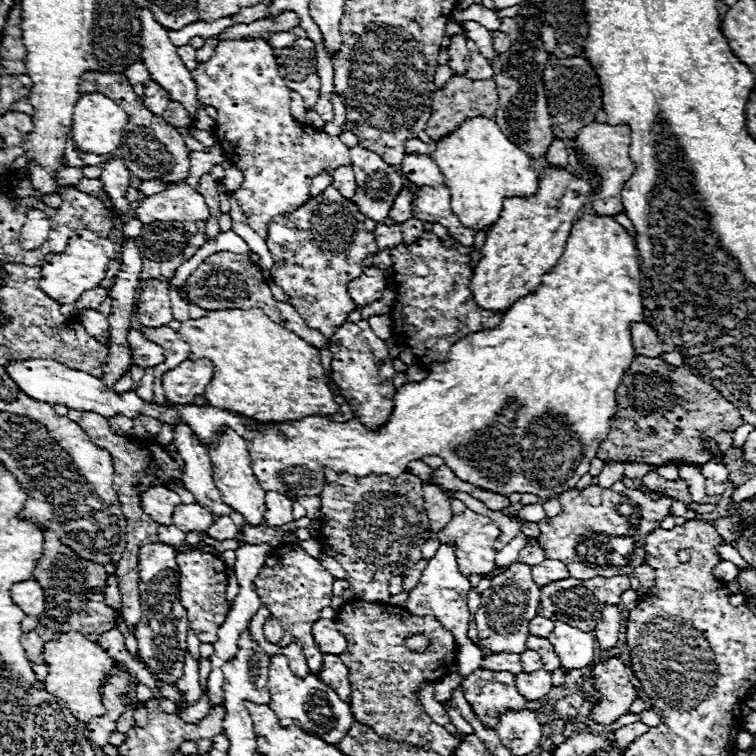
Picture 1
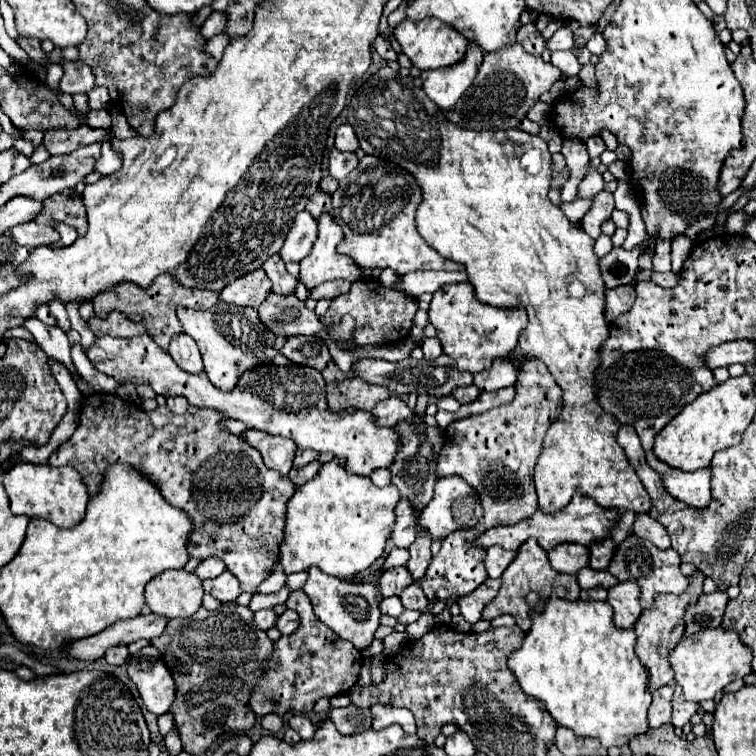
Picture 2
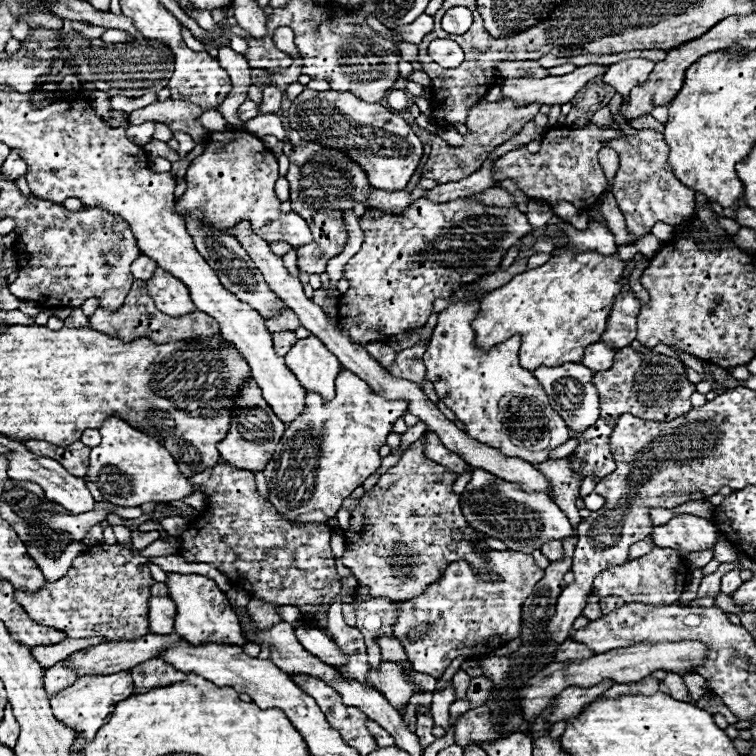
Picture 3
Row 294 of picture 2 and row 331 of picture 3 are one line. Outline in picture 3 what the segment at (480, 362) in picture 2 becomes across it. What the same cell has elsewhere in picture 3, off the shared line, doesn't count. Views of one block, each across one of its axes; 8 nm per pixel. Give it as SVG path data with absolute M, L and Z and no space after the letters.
M484 292L456 300L438 312L432 340L424 354L426 380L434 382L438 398L466 424L466 432L482 444L498 448L504 456L516 456L532 464L548 460L548 452L570 440L566 422L548 404L544 388L534 374L520 366L520 336L482 350L474 344L476 334L470 326L480 312Z

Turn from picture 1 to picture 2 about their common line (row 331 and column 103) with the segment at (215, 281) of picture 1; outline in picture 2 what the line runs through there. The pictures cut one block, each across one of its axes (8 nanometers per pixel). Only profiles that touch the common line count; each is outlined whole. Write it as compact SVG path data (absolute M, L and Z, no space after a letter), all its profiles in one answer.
M160 274L148 288L140 288L138 284L130 282L120 282L112 290L104 290L98 296L94 296L94 312L98 316L104 316L108 310L120 310L126 312L132 320L138 320L146 326L148 334L156 340L166 350L166 344L170 344L170 336L182 332L178 318L176 318L176 306L188 306L188 308L198 308L198 310L210 310L218 302L218 292L214 290L200 290L200 288L186 288L178 284L178 280L172 274Z

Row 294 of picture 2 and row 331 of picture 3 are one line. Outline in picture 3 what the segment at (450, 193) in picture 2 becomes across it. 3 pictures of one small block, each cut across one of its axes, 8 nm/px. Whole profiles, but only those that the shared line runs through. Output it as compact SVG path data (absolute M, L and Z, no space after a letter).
M562 248L560 254L552 256L544 266L514 276L506 286L496 288L490 292L490 296L486 294L482 298L480 314L472 322L478 348L492 348L502 340L520 334L522 336L520 364L526 370L536 370L538 366L562 366L566 362L578 362L582 358L586 344L594 344L594 340L600 340L606 330L610 308L614 306L614 300L622 288L620 282L626 278L624 270L626 270L626 262L620 260L618 252L604 256L594 250L580 252L580 250Z

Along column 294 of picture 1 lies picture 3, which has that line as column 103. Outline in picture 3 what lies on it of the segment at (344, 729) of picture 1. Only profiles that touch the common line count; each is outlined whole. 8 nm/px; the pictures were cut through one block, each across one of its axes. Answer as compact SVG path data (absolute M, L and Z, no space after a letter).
M128 670L106 676L86 676L82 680L76 680L70 688L64 688L62 692L50 696L50 706L58 722L72 728L78 738L84 738L84 742L90 742L94 740L98 728L102 728L102 724L110 720L110 712L114 710L114 704L118 704L118 700L126 700L126 696L132 696L132 690L134 686Z

